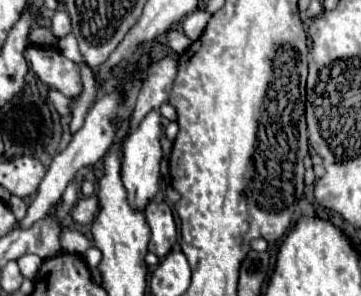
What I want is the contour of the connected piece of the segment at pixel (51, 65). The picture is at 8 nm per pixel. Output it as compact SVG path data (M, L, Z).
M29 45L25 49L25 59L31 63L35 75L49 87L59 89L67 97L77 97L83 91L81 73L77 63L69 61L57 49Z

